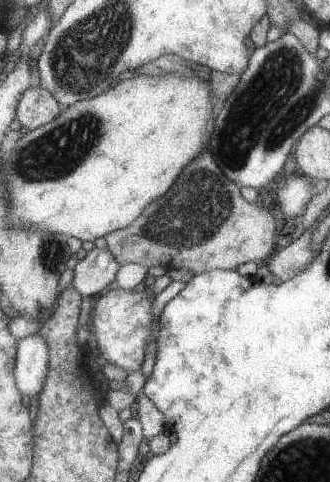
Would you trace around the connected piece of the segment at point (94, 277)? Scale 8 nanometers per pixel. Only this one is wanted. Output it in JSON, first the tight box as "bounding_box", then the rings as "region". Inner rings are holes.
{"bounding_box":[72,243,120,299],"region":[[[103,243],[95,246],[78,261],[72,285],[85,297],[96,299],[112,285],[120,264]]]}

